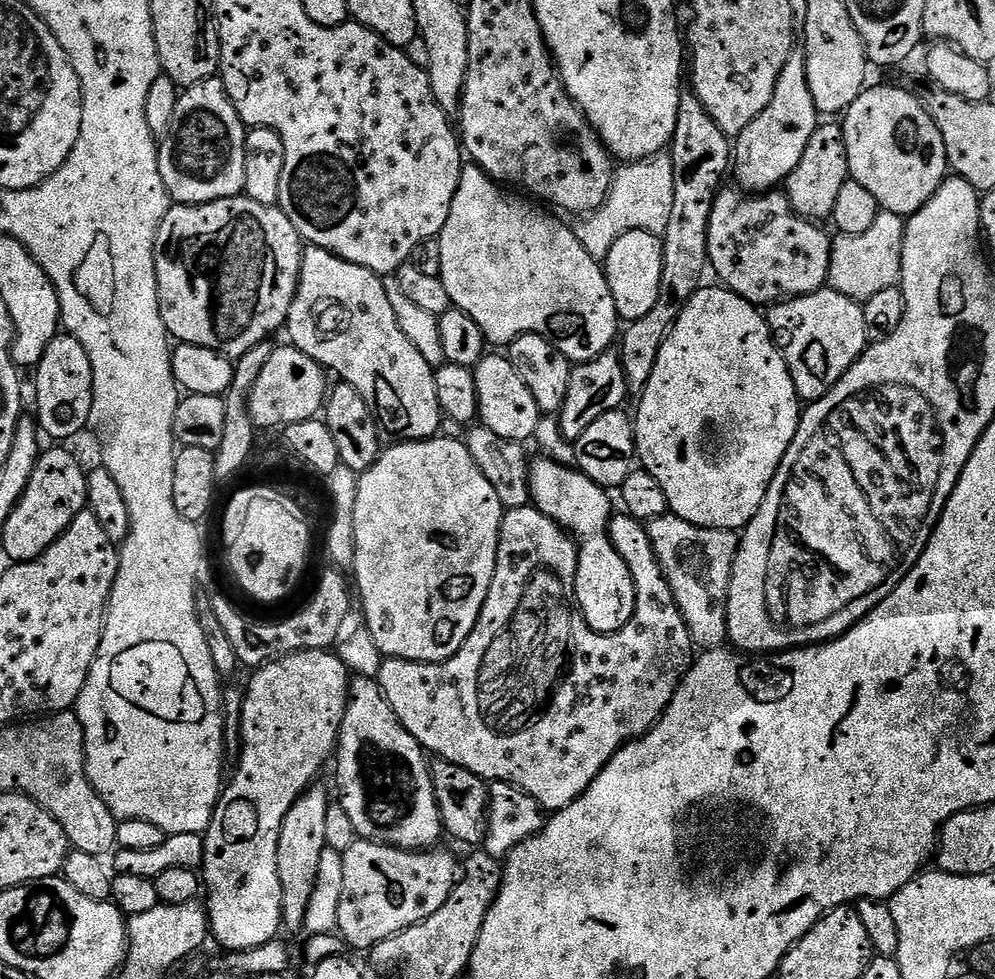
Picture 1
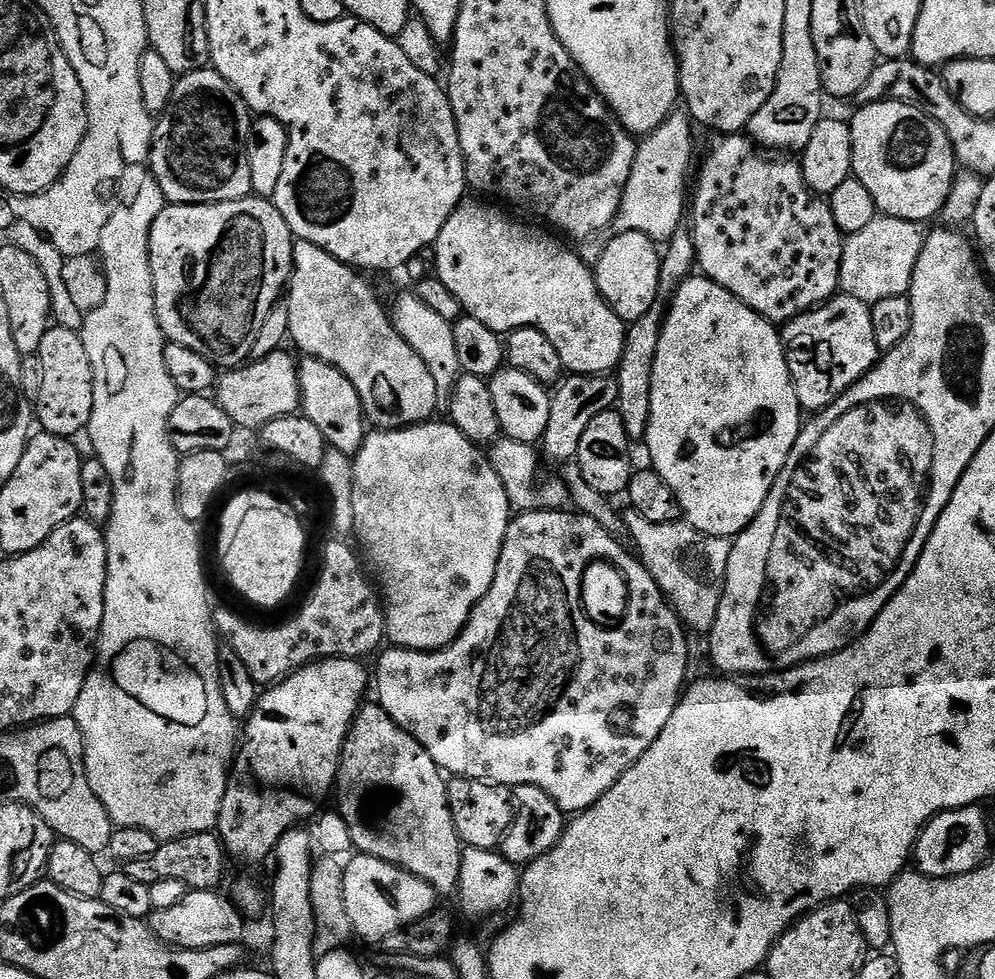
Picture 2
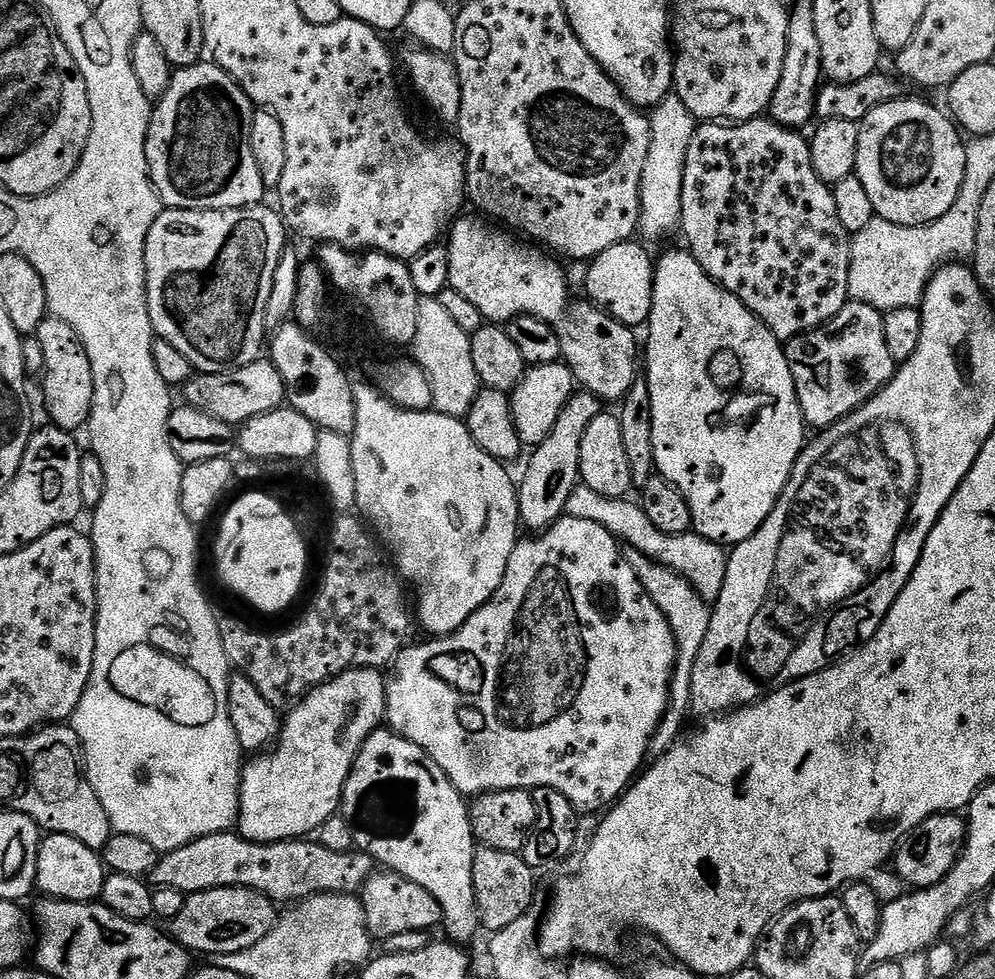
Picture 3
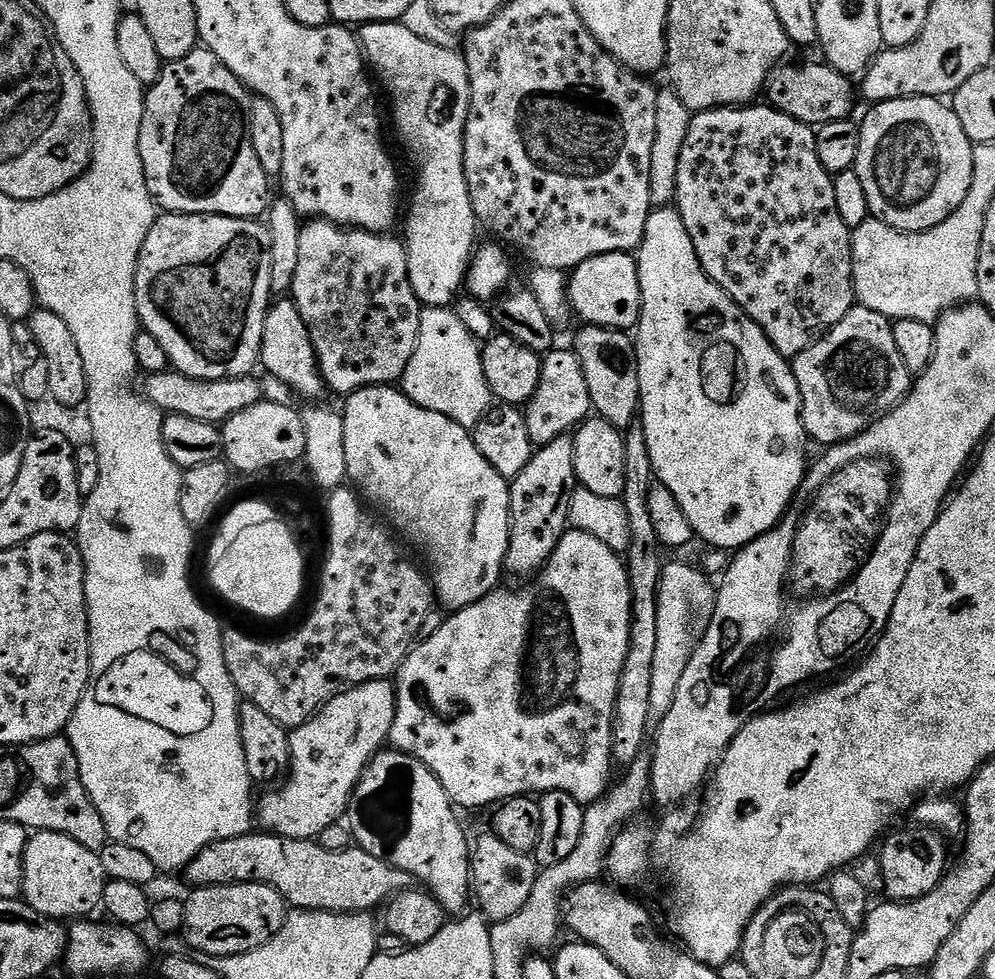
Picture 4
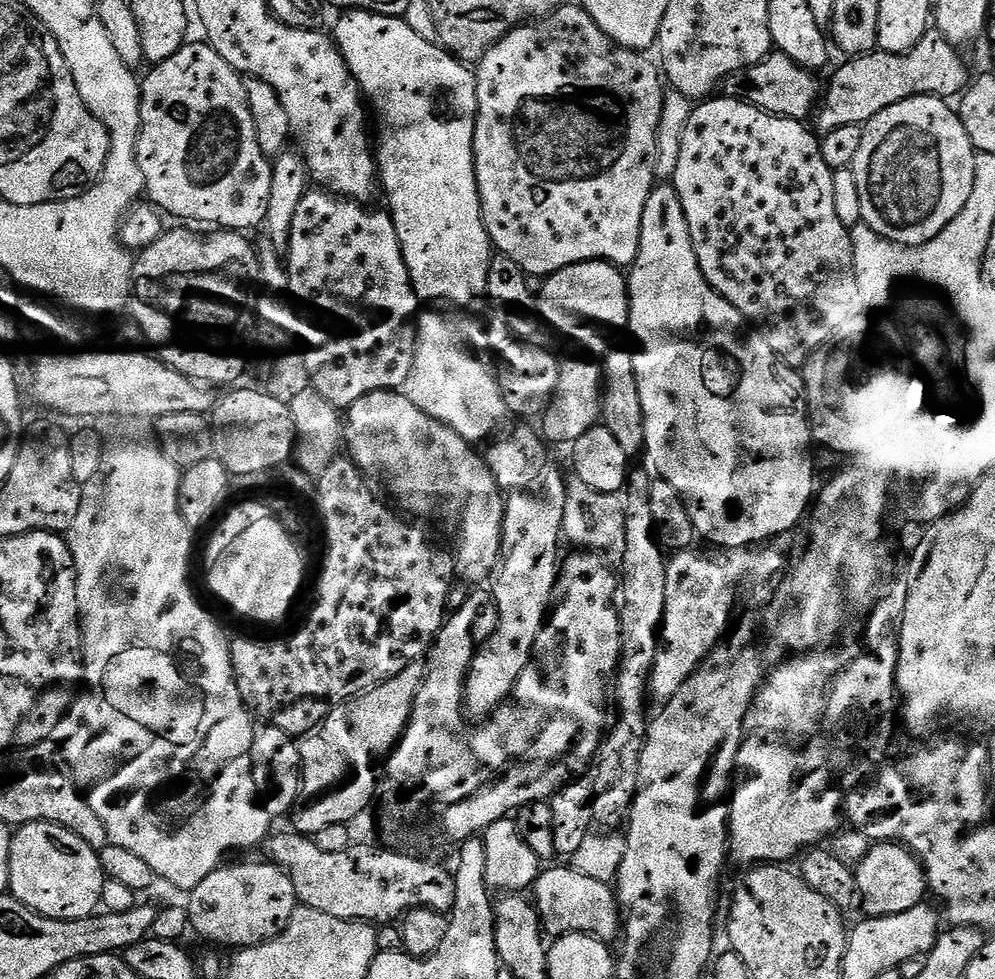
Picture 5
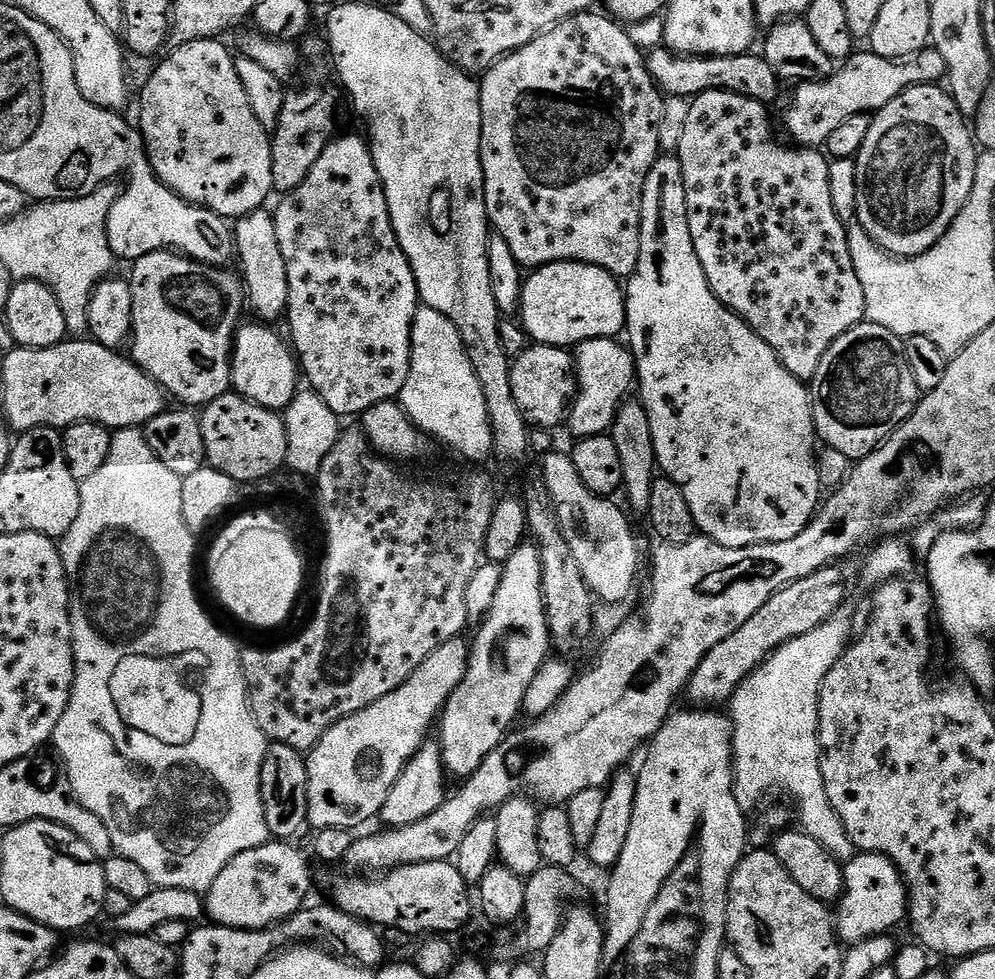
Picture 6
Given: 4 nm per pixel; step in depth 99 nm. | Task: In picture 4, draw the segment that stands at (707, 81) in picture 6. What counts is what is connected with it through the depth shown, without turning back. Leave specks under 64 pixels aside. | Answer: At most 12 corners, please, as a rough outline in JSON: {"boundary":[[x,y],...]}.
{"boundary":[[781,63],[763,95],[819,126],[847,120],[849,77],[820,64]]}

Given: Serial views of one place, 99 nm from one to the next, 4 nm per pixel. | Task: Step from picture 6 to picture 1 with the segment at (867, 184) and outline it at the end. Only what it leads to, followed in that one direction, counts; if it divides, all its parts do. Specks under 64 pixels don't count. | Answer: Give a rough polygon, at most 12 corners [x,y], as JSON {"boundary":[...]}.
{"boundary":[[865,87],[848,174],[905,218],[950,169],[915,91]]}

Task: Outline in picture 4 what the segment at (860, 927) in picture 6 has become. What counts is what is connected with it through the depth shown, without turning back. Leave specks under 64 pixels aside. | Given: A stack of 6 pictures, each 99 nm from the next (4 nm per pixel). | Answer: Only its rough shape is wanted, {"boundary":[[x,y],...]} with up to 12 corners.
{"boundary":[[935,828],[893,831],[878,852],[882,892],[917,900],[950,864]]}

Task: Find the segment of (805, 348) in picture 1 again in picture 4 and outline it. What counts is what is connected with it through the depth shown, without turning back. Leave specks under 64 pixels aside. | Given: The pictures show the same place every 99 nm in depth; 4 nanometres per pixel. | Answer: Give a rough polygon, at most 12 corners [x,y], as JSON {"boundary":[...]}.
{"boundary":[[853,306],[791,361],[815,443],[912,391],[893,321]]}

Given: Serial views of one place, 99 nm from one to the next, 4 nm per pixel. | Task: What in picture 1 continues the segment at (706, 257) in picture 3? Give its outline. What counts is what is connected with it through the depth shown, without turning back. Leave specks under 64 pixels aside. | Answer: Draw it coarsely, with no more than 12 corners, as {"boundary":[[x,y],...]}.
{"boundary":[[721,187],[708,262],[757,306],[814,294],[833,237],[787,191]]}

